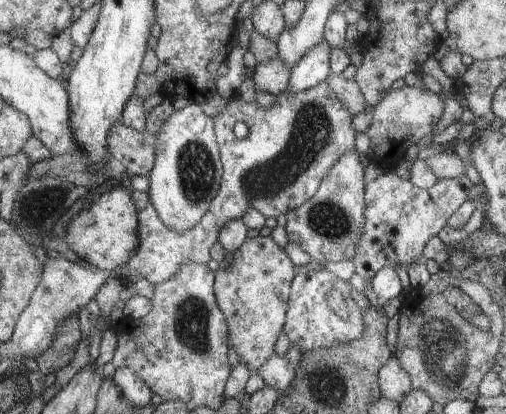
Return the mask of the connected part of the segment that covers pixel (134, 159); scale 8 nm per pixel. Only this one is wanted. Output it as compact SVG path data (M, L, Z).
M118 122L109 135L109 152L127 169L126 177L147 176L155 164L152 139L140 131Z

